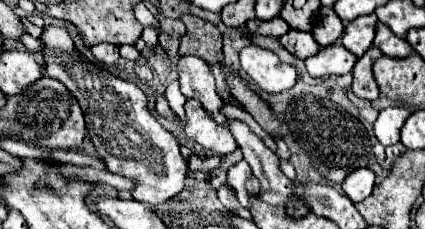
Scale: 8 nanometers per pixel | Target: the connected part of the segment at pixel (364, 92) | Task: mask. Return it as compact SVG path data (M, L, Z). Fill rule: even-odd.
M371 47L353 67L353 93L357 97L363 97L363 99L377 99L379 97L379 87L373 79L373 71L371 71L371 65L375 59L379 59L383 53L377 49L377 47Z

